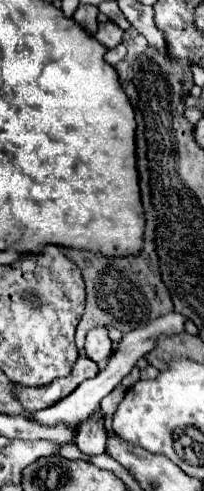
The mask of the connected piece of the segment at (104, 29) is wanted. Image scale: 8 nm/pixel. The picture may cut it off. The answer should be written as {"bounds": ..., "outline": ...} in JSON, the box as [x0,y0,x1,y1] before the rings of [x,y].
{"bounds":[95,21,123,49],"outline":[[[111,21],[101,23],[101,25],[99,25],[99,31],[95,33],[95,39],[97,39],[103,47],[113,49],[113,47],[117,47],[117,45],[121,43],[121,39],[123,39],[123,29],[121,29],[119,25],[111,23]]]}

